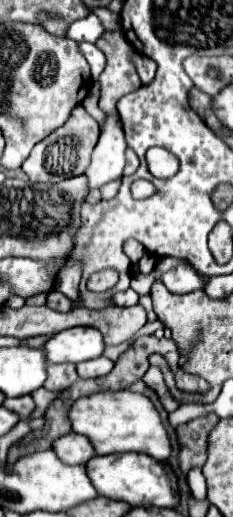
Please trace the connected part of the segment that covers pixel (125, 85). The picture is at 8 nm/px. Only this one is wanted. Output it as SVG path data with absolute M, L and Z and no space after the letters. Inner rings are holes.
M106 32L96 46L106 56L106 68L100 74L98 82L110 82L110 86L102 88L100 108L104 112L112 112L116 102L124 96L138 90L142 86L136 66L132 64L132 44L126 40L124 32Z

